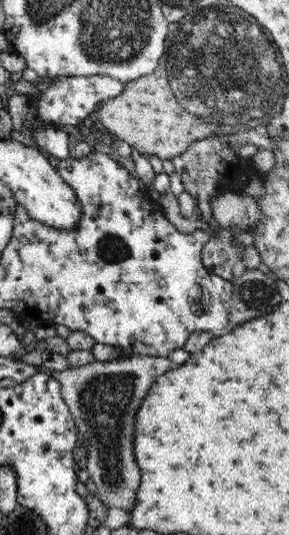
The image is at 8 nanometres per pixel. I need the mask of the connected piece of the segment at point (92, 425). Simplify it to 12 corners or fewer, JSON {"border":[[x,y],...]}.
{"border":[[134,355],[51,371],[107,508],[130,512],[135,417],[175,366]]}

